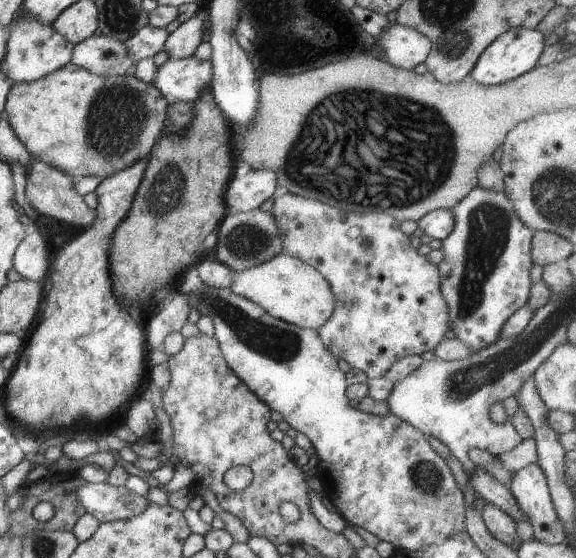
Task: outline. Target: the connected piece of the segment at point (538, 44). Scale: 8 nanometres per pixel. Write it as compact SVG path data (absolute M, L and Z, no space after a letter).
M513 28L502 33L482 51L468 77L484 86L496 86L528 72L544 49L542 33L535 29Z

